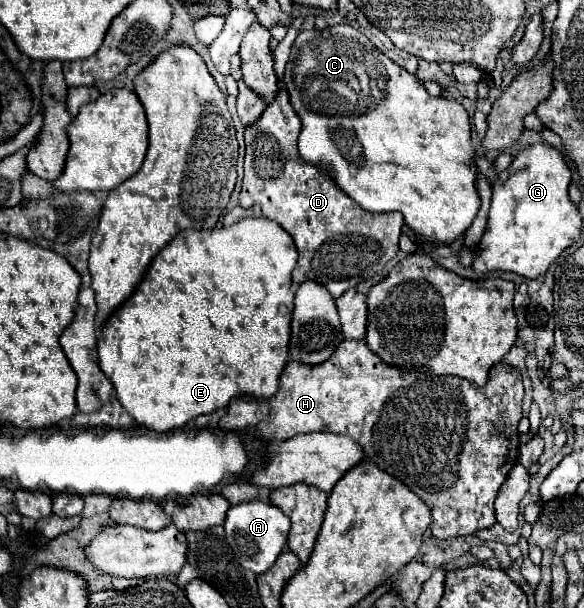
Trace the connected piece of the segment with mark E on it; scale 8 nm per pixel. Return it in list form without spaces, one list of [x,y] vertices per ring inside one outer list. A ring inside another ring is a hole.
[[[243,218],[241,222],[229,226],[229,228],[213,228],[213,230],[183,230],[179,232],[151,262],[149,270],[145,272],[145,278],[139,284],[139,290],[119,308],[111,314],[111,320],[105,322],[101,336],[97,340],[97,356],[99,356],[99,368],[105,372],[105,376],[113,382],[117,400],[127,410],[127,414],[157,432],[167,432],[173,428],[185,426],[189,420],[211,414],[219,408],[225,408],[233,398],[251,396],[255,400],[271,398],[275,396],[275,390],[279,388],[279,374],[283,372],[289,356],[289,338],[291,338],[291,314],[293,314],[293,286],[291,286],[291,272],[297,264],[297,248],[293,238],[273,220],[269,218]]]

